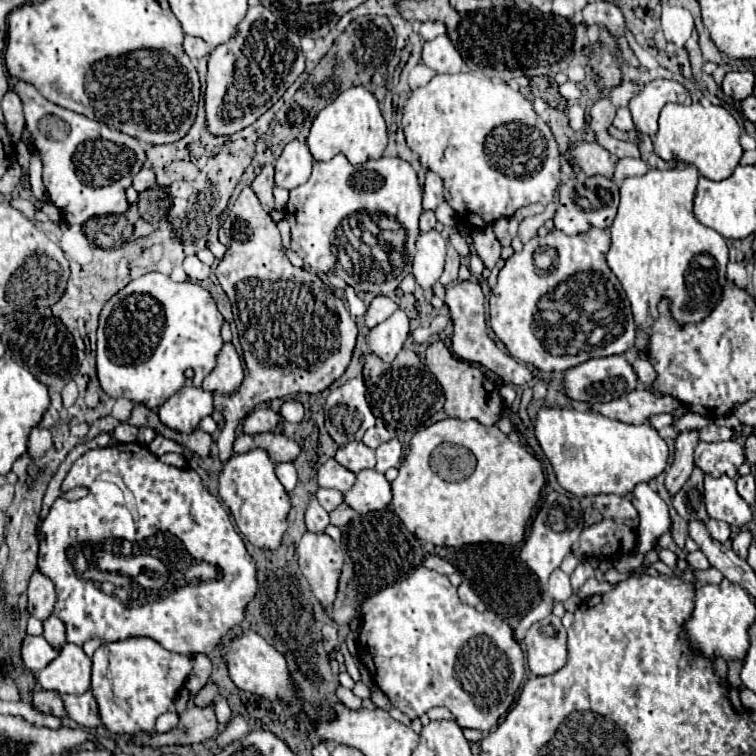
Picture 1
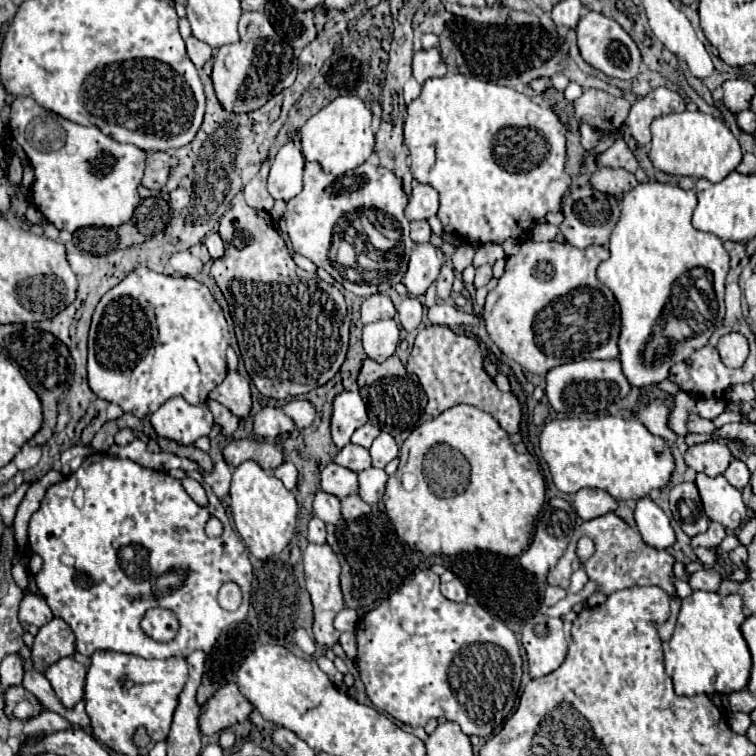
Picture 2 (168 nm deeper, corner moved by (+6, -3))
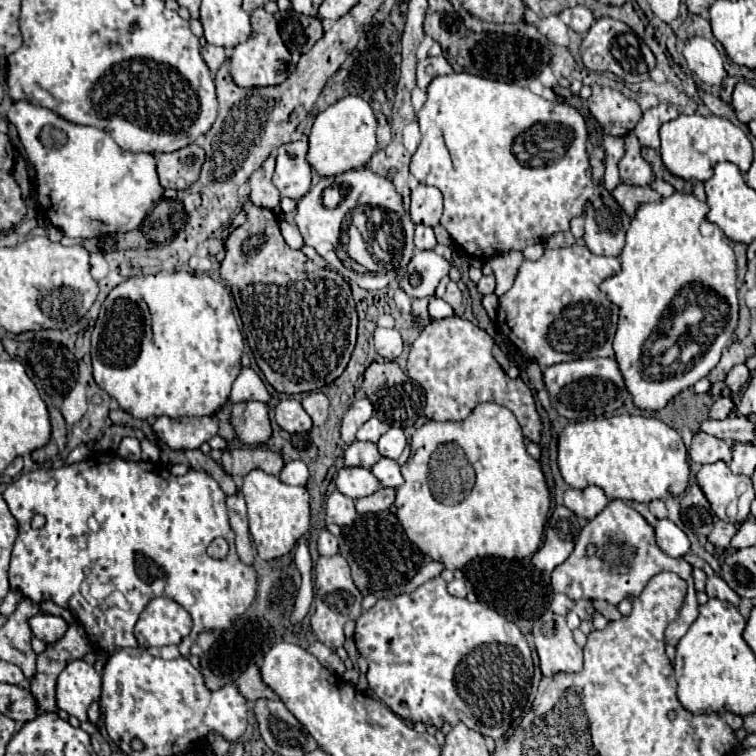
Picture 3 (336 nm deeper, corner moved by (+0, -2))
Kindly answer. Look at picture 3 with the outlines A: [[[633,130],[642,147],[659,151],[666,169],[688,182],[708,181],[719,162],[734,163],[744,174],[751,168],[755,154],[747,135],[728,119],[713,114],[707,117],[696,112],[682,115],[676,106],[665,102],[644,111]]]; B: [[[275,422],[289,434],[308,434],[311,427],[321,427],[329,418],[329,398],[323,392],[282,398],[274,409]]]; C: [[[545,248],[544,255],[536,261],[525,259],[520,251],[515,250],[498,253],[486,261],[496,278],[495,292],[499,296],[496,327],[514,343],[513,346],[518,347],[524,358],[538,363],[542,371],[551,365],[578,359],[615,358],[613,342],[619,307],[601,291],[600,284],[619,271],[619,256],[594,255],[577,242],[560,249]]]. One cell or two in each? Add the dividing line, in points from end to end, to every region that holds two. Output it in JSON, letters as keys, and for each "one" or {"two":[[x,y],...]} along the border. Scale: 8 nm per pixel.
{"A":{"two":[[681,114],[668,120],[659,128],[659,150]]},"B":{"two":[[299,398],[299,403],[313,425]]},"C":{"two":[[524,259],[519,264],[511,285],[499,296]]}}

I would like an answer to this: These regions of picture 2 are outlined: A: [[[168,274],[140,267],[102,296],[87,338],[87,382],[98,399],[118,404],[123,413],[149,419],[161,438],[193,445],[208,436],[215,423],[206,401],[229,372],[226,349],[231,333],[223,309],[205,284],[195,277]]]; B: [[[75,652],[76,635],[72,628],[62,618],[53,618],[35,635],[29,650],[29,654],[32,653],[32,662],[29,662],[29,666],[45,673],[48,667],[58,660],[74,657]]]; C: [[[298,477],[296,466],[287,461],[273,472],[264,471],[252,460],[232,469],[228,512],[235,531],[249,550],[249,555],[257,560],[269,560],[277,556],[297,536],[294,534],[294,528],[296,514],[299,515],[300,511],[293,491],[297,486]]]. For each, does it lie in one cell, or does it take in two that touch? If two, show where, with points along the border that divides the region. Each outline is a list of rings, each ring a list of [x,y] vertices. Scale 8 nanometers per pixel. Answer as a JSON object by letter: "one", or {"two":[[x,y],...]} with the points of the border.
{"A":{"two":[[205,403],[200,402],[193,405],[180,395],[175,395],[165,401],[148,418]]},"B":"one","C":{"two":[[271,473],[282,482],[292,491]]}}

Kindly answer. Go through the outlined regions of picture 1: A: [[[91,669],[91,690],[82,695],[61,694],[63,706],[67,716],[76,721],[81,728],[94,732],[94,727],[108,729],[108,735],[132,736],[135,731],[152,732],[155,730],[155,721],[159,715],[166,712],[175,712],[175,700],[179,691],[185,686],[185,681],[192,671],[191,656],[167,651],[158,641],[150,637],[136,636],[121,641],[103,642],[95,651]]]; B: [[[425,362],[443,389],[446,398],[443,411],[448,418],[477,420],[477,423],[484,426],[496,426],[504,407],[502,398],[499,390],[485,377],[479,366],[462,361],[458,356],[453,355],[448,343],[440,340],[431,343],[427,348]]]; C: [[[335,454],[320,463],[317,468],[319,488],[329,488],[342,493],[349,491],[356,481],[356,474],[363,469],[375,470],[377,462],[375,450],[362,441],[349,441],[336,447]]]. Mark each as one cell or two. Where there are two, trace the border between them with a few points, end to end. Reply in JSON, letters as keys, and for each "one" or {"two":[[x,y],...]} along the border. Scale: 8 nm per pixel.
{"A":{"two":[[91,689],[97,702],[103,726]]},"B":"one","C":{"two":[[332,458],[344,466],[355,474]]}}

